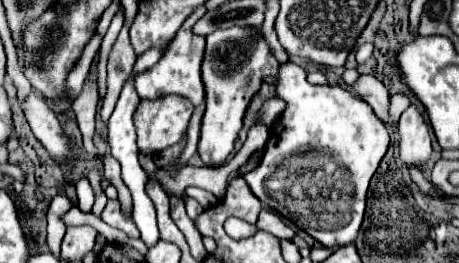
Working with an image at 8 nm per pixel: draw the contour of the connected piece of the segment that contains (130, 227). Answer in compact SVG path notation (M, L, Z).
M110 200L102 212L102 220L108 224L108 226L114 226L118 230L124 230L130 238L138 238L138 228L134 226L132 218L124 218L122 212L120 212L120 202L118 200Z

